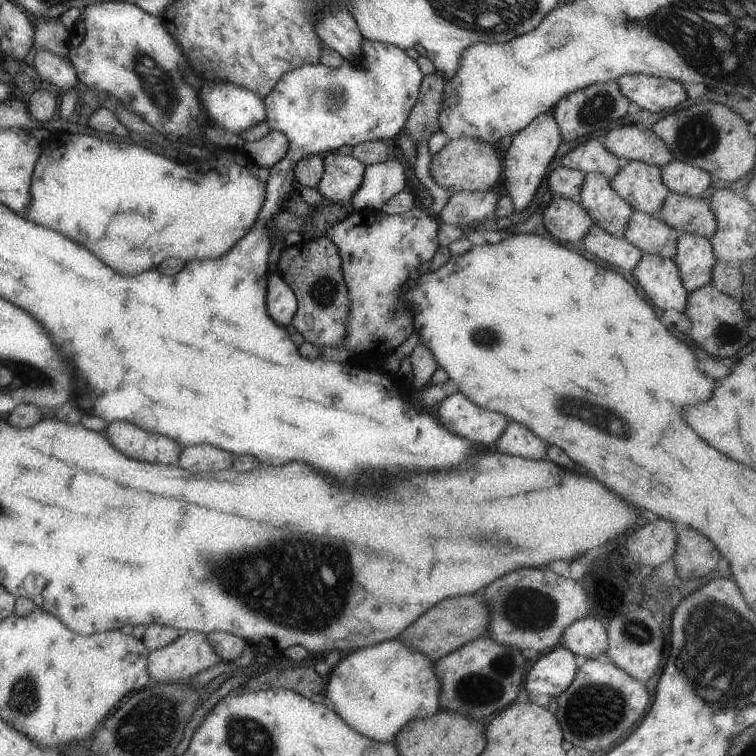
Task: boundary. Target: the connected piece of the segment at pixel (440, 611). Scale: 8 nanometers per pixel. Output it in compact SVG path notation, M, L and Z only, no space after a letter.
M477 592L437 602L407 625L395 638L400 639L409 649L424 654L430 661L435 662L474 638L486 634L487 625L488 609L482 602L481 592Z

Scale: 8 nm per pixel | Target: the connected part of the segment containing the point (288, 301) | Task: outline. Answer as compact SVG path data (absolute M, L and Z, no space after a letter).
M278 272L268 274L265 300L269 316L277 324L288 327L296 311L296 298Z

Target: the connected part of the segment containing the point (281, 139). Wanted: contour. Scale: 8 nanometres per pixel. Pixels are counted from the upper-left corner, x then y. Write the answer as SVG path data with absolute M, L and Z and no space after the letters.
M269 130L258 139L245 140L242 146L252 164L270 167L286 155L288 140L282 132Z

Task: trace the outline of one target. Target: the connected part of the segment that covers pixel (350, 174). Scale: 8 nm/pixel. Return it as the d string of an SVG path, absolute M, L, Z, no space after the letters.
M337 151L326 153L322 156L323 172L316 184L316 189L322 197L332 203L346 204L349 202L353 191L359 186L363 178L364 165L351 155L339 155Z

